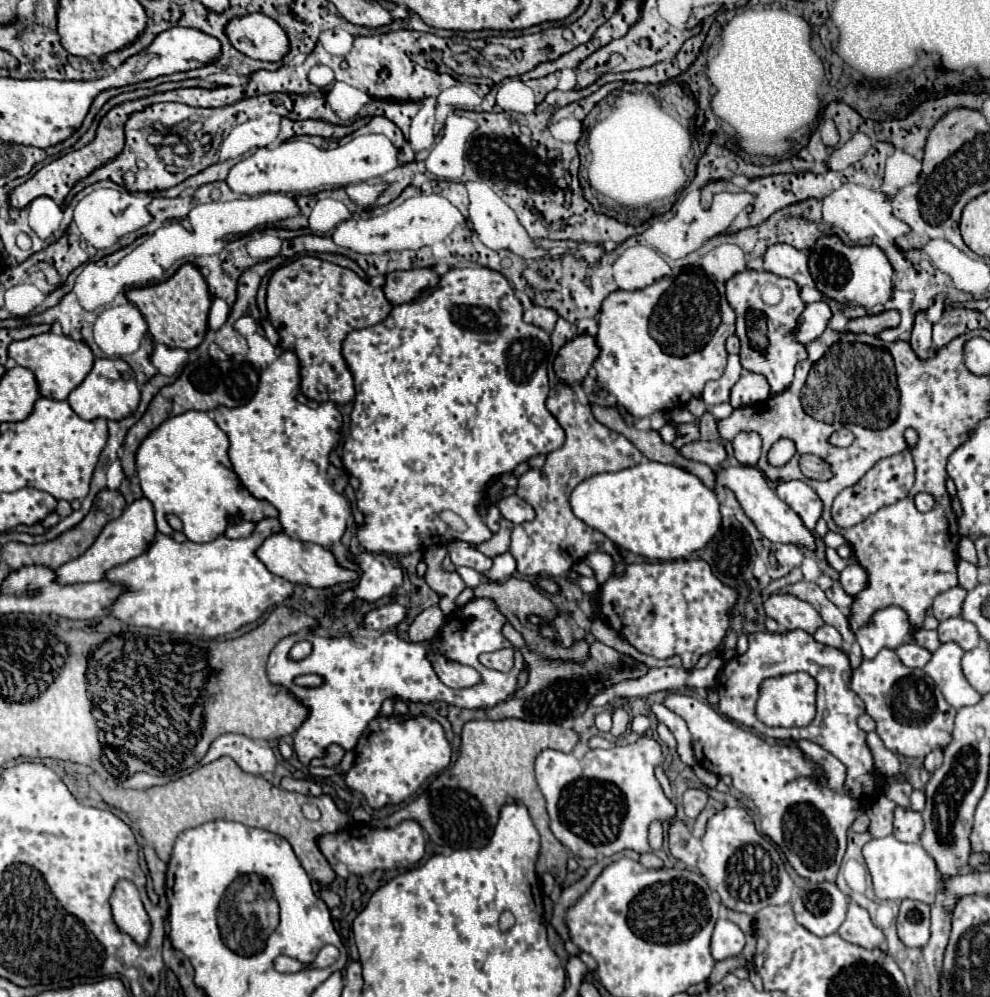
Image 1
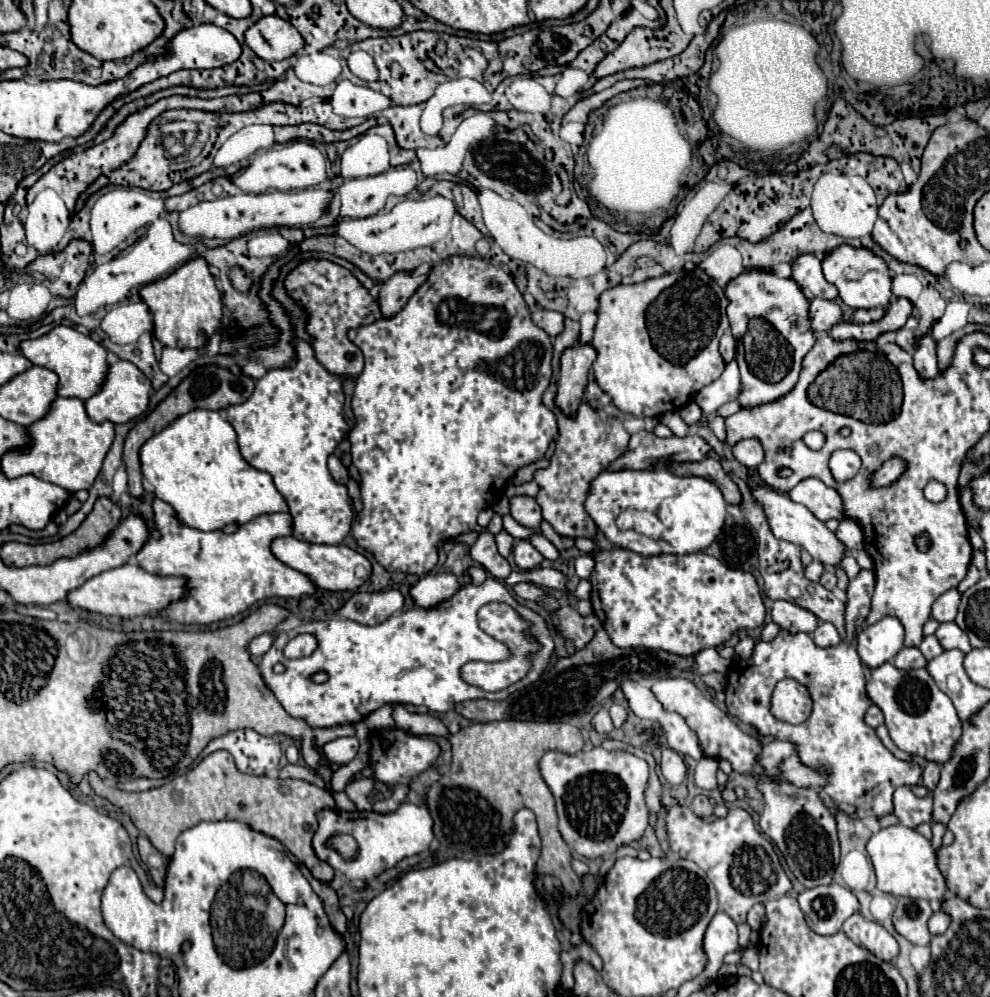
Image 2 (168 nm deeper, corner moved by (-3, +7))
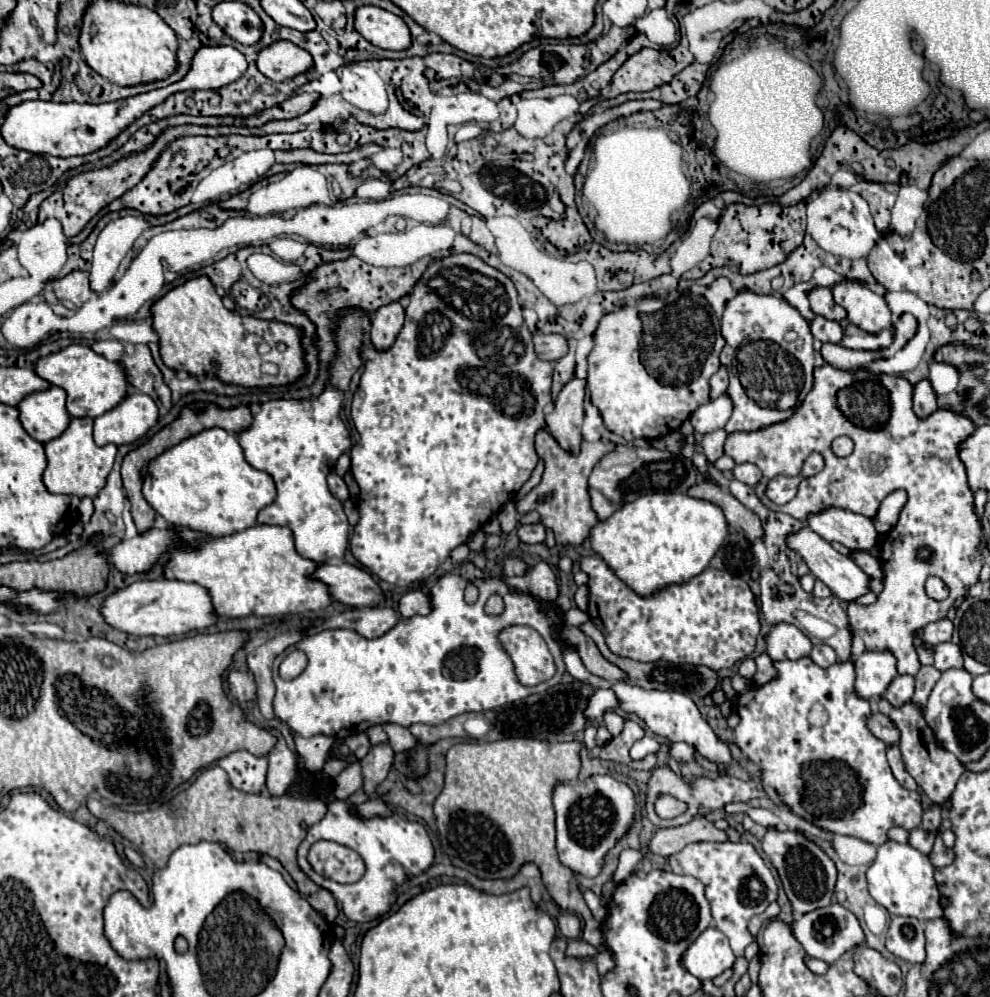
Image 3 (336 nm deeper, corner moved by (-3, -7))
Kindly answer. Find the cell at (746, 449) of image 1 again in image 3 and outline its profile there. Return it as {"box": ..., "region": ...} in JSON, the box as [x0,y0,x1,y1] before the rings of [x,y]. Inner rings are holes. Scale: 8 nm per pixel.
{"box":[732,464,762,486],"region":[[[738,464],[738,466],[734,466],[732,474],[734,474],[736,480],[740,480],[740,482],[744,482],[748,486],[756,486],[760,482],[760,478],[762,478],[760,468],[754,466],[754,464]]]}

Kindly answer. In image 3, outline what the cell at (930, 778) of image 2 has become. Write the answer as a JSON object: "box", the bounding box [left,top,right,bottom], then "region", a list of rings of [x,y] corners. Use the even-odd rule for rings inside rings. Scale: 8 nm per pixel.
{"box":[922,804,942,832],"region":[[[932,804],[922,816],[922,828],[936,832],[938,826],[940,826],[940,820],[942,820],[942,808],[938,804]]]}

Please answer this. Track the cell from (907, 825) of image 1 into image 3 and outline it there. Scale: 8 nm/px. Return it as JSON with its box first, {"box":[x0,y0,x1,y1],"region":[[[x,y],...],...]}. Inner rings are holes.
{"box":[928,836,952,868],"region":[[[938,836],[936,842],[934,842],[932,852],[928,854],[928,858],[930,858],[930,862],[932,862],[936,868],[942,868],[942,866],[948,866],[948,862],[952,862],[952,850],[946,848],[946,846],[942,844],[942,838]]]}

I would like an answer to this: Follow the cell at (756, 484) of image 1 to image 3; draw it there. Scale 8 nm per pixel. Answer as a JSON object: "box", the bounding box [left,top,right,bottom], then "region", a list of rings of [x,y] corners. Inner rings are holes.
{"box":[786,526,870,602],"region":[[[804,526],[804,528],[796,530],[796,532],[790,532],[790,534],[786,536],[786,544],[788,544],[788,548],[792,548],[794,552],[798,552],[798,554],[802,556],[802,560],[808,564],[810,572],[812,572],[818,580],[822,580],[822,582],[832,590],[832,594],[834,594],[836,598],[846,600],[846,602],[852,602],[852,600],[856,600],[858,596],[862,596],[862,594],[868,592],[868,580],[870,580],[870,578],[868,578],[848,556],[836,552],[822,536],[818,536],[816,532],[812,532],[808,526]]]}

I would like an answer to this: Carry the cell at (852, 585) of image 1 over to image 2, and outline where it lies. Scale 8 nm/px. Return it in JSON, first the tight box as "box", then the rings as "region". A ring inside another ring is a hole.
{"box":[726,570,922,820],"region":[[[860,570],[860,574],[854,580],[850,580],[850,586],[846,592],[848,592],[848,602],[846,602],[846,634],[848,636],[836,648],[818,648],[814,640],[804,632],[790,634],[786,630],[780,630],[772,642],[758,642],[754,648],[754,654],[730,672],[728,686],[726,686],[726,706],[728,706],[730,716],[738,718],[744,724],[754,726],[760,736],[772,736],[784,742],[792,742],[796,746],[800,762],[826,776],[826,786],[822,790],[832,798],[838,810],[846,814],[856,814],[860,820],[868,816],[882,818],[886,814],[892,814],[892,794],[898,786],[910,786],[914,794],[918,792],[918,776],[922,776],[922,770],[918,774],[916,762],[908,764],[908,762],[898,760],[894,754],[890,754],[890,750],[876,736],[876,730],[864,722],[864,714],[870,708],[872,700],[866,694],[866,678],[862,672],[862,662],[856,652],[856,634],[862,630],[862,624],[868,616],[870,598],[874,592],[874,572]],[[782,678],[794,678],[800,684],[804,684],[810,692],[810,698],[814,704],[812,714],[798,726],[778,722],[770,712],[772,690]]]}

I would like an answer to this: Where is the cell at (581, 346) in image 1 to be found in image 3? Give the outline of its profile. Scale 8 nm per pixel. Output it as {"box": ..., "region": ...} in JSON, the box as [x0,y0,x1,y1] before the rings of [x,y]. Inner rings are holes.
{"box":[546,378,584,452],"region":[[[572,378],[558,394],[554,402],[554,410],[546,416],[546,424],[550,428],[550,434],[556,438],[556,442],[572,452],[580,452],[580,426],[584,418],[584,378]]]}

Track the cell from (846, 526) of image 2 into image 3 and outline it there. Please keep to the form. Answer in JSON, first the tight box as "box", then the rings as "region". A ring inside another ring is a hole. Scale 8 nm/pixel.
{"box":[850,550,882,578],"region":[[[852,550],[850,558],[870,576],[870,578],[882,578],[882,570],[880,570],[880,562],[870,554],[870,552],[864,552],[864,550]]]}

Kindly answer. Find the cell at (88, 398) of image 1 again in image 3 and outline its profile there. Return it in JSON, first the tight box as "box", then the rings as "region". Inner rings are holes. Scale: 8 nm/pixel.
{"box":[94,392,158,444],"region":[[[142,392],[128,394],[118,406],[94,418],[94,442],[104,444],[130,444],[142,438],[158,420],[154,400]]]}

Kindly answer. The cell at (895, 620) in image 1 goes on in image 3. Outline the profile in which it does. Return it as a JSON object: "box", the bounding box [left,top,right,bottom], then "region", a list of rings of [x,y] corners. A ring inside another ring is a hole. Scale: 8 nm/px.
{"box":[856,650,896,700],"region":[[[890,650],[862,652],[856,664],[856,692],[864,700],[880,698],[888,688],[888,682],[896,678],[896,656]]]}

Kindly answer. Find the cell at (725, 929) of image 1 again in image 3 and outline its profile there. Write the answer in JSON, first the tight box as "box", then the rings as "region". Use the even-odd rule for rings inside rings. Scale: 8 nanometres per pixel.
{"box":[682,926,736,980],"region":[[[714,926],[704,930],[700,938],[686,950],[682,962],[684,968],[700,980],[712,980],[726,968],[732,968],[736,956],[728,944],[728,938]]]}

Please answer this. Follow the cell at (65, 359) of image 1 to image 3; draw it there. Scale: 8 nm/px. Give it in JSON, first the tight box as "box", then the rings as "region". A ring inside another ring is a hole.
{"box":[36,344,126,418],"region":[[[70,344],[60,352],[48,354],[38,358],[36,374],[46,382],[60,386],[66,390],[66,408],[74,418],[96,418],[108,410],[112,410],[124,396],[126,396],[126,374],[118,362],[110,362],[104,356],[92,352],[90,346],[84,344]]]}

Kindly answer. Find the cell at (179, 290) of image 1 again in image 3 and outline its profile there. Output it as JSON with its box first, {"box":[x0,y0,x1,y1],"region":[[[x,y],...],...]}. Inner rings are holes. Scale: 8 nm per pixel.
{"box":[150,276,306,388],"region":[[[196,276],[172,288],[152,304],[150,312],[160,338],[160,356],[176,372],[184,370],[192,376],[214,372],[222,382],[248,388],[284,386],[306,372],[298,328],[226,310],[208,276]],[[268,362],[278,366],[278,374],[266,374],[262,370]]]}

